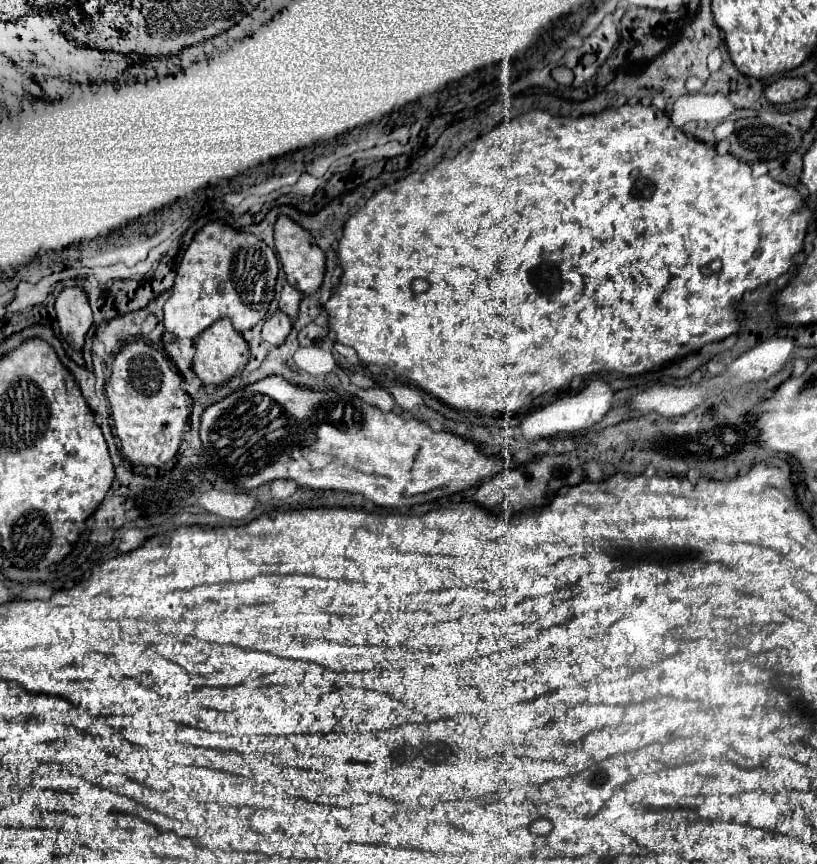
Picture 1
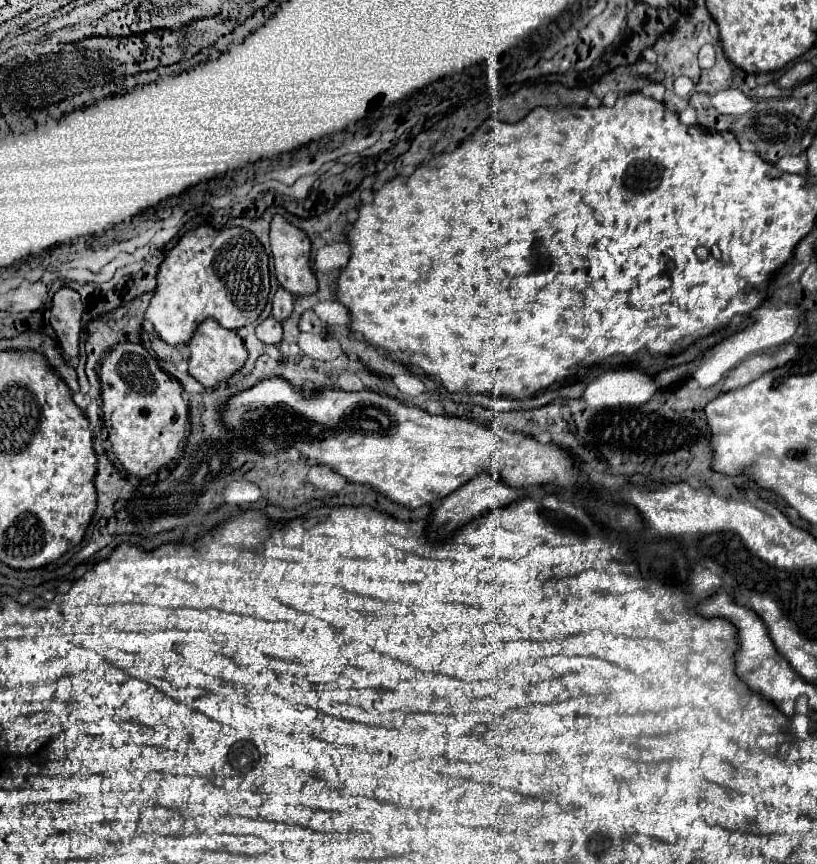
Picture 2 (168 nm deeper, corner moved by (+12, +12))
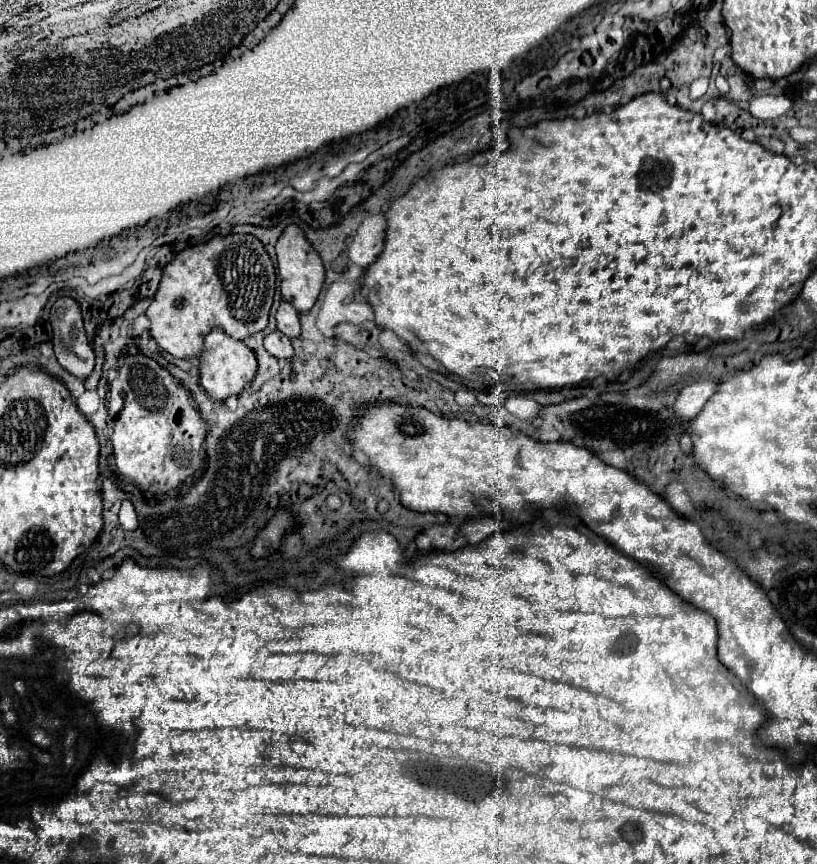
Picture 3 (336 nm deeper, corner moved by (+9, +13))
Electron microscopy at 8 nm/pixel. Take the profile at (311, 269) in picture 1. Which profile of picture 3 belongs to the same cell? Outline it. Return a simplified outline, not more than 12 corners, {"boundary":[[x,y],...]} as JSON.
{"boundary":[[301,228],[277,240],[283,298],[311,310],[325,268]]}

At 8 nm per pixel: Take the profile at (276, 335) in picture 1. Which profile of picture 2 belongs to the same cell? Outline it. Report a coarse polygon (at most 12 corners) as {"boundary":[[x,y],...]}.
{"boundary":[[268,317],[256,327],[266,345],[282,341],[282,325]]}

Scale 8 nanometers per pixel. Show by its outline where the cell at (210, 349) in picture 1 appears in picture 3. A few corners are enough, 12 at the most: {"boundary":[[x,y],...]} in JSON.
{"boundary":[[213,328],[199,356],[201,386],[223,402],[255,378],[243,340]]}

